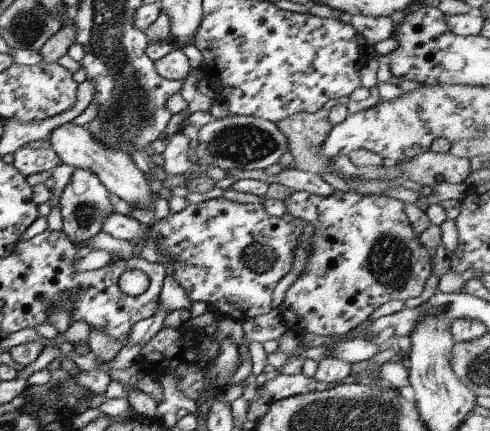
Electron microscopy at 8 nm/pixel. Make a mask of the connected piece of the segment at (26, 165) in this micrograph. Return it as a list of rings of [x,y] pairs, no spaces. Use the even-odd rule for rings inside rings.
[[[19,148],[12,158],[13,168],[23,177],[48,171],[59,163],[51,148]]]

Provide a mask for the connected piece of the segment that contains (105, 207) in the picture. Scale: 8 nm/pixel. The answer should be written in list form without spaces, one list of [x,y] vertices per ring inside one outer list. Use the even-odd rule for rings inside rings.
[[[74,168],[67,185],[63,188],[59,196],[58,208],[63,220],[61,231],[67,239],[77,247],[77,244],[93,238],[101,230],[101,222],[113,214],[112,206],[109,201],[109,192],[101,184],[99,178],[93,172],[85,171],[81,168]]]

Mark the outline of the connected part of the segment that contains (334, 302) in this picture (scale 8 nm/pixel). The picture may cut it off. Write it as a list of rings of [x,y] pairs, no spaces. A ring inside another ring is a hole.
[[[333,190],[327,197],[321,197],[315,194],[309,194],[309,192],[295,192],[292,191],[285,200],[283,200],[283,206],[285,206],[286,215],[292,216],[295,219],[302,220],[303,224],[309,224],[313,226],[313,235],[311,236],[311,244],[307,248],[307,262],[303,266],[303,270],[295,281],[287,290],[285,290],[285,296],[283,301],[276,308],[278,314],[281,316],[281,321],[287,329],[288,333],[294,335],[304,335],[306,332],[309,334],[315,334],[317,336],[331,336],[339,337],[347,334],[351,330],[354,330],[363,321],[372,314],[372,312],[379,308],[382,304],[390,300],[400,300],[408,297],[418,297],[425,285],[425,280],[430,276],[430,263],[431,258],[425,249],[425,246],[421,245],[417,236],[413,233],[411,226],[407,220],[407,216],[403,213],[403,203],[393,198],[387,198],[387,196],[376,195],[360,195],[354,191],[340,192],[339,190]]]

